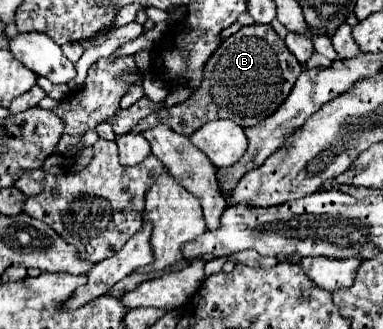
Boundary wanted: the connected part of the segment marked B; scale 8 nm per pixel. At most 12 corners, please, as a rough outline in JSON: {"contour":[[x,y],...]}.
{"contour":[[244,26],[204,66],[186,102],[156,110],[188,136],[230,118],[256,126],[302,70],[272,26]]}

